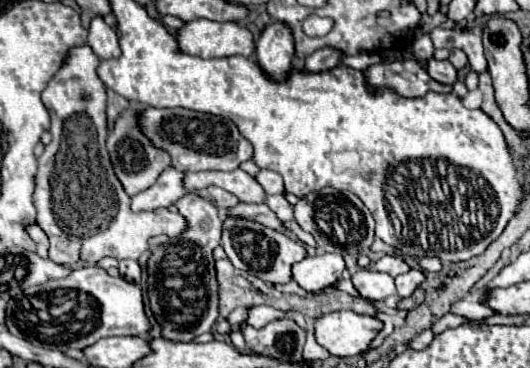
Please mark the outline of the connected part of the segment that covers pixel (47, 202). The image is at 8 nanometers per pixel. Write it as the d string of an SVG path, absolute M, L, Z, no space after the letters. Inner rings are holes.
M72 47L68 53L68 63L42 93L42 101L52 117L52 141L38 159L34 193L38 225L54 237L76 237L82 245L80 259L86 263L94 265L102 257L138 259L148 249L150 237L162 233L176 237L186 229L186 221L168 209L140 213L130 209L130 197L118 181L106 151L106 87L96 75L100 59L90 47ZM82 89L90 89L90 101L78 97Z

